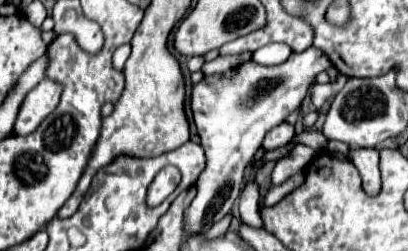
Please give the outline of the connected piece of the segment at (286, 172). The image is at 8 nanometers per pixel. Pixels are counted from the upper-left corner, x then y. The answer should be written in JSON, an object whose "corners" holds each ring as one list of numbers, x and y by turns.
{"corners":[[297,145,293,149,291,155,287,155,285,159,277,161,273,173,271,173,271,185,281,185,283,181,287,181,287,177,295,175,295,173,301,173,313,159,313,151,309,147,303,147,303,145]]}

